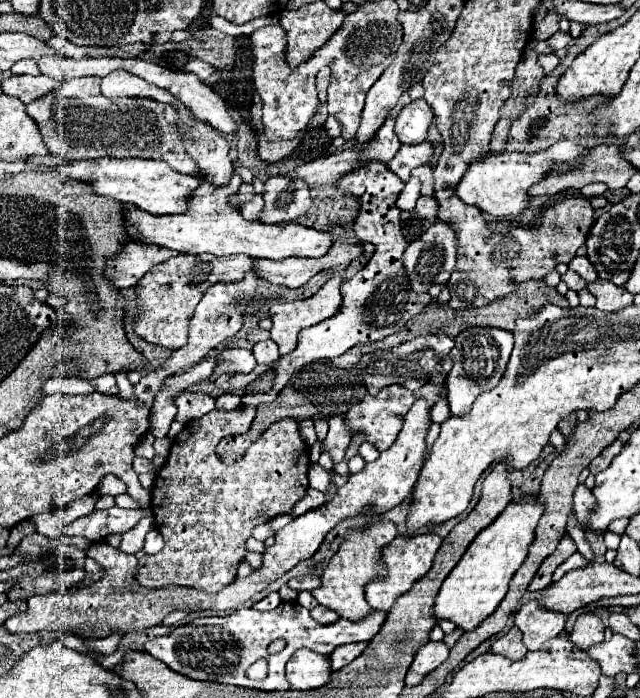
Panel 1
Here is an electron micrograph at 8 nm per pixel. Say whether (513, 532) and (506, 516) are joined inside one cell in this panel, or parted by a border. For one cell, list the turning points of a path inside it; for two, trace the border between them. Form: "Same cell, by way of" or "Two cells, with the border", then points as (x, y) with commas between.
Same cell, by way of (508, 525)

